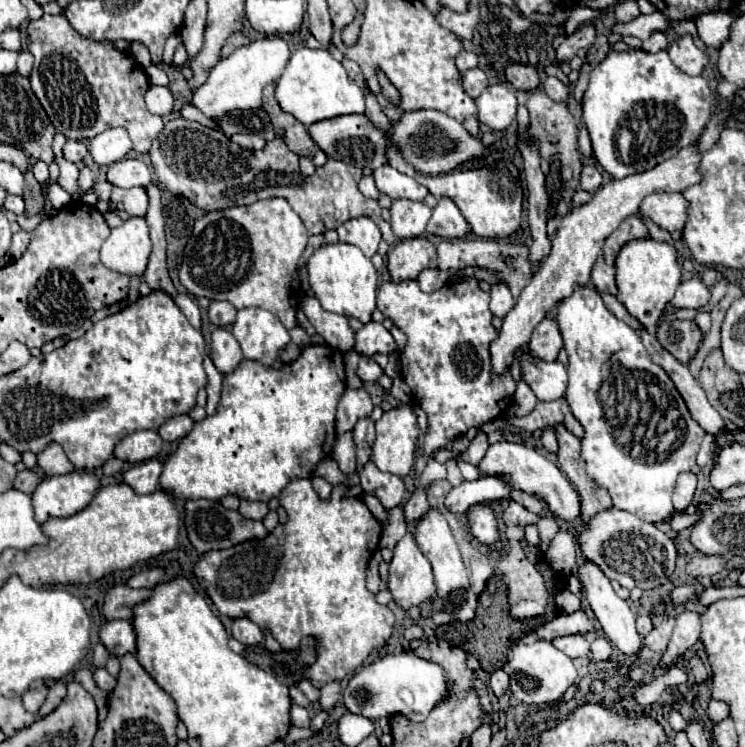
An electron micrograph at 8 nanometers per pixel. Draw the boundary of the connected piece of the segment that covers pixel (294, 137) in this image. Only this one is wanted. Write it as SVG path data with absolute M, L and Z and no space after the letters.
M267 85L265 87L265 91L263 91L263 109L271 117L275 133L279 137L283 137L287 147L291 151L295 151L299 157L313 157L315 151L317 151L317 145L309 137L305 125L299 123L293 115L281 111L279 103L273 97L273 91L275 91L275 85Z

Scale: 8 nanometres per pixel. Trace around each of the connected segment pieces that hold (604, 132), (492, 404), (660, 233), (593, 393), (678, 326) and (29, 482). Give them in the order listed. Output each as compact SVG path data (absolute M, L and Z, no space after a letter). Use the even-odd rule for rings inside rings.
M609 51L591 71L581 105L597 163L607 173L611 171L611 175L615 175L613 167L621 167L623 175L631 175L641 167L655 167L677 155L681 147L695 143L711 119L713 93L703 77L691 77L679 71L667 51ZM621 143L625 145L623 149L619 149Z
M461 277L461 281L453 281L435 293L423 293L417 281L401 281L397 285L393 281L385 281L379 287L377 305L379 311L407 335L407 345L401 351L401 375L411 389L413 401L429 417L429 431L423 439L423 449L427 455L433 455L441 447L447 447L469 427L479 429L487 421L497 419L505 413L513 399L517 383L511 377L511 387L493 387L495 375L491 367L489 345L497 337L497 329L491 323L493 315L489 311L489 293L479 287L477 277Z
M641 215L641 219L643 219L643 223L647 225L647 229L649 229L649 235L651 235L653 239L661 239L661 241L673 243L673 239L671 239L671 235L669 235L667 231L663 231L663 229L661 229L661 227L657 227L655 223L651 223L651 219L647 219L645 215Z
M591 283L577 287L571 297L559 303L557 323L569 355L569 387L565 399L585 431L581 437L581 461L585 463L587 475L597 487L609 491L613 507L629 511L655 525L663 523L673 515L671 495L675 491L675 479L683 471L695 467L695 457L705 437L703 427L693 421L683 397L667 373L649 359L639 335L607 311L601 295ZM615 365L633 371L647 371L665 387L663 397L653 401L647 413L633 419L633 427L627 435L613 433L615 439L611 439L611 427L607 427L609 421L599 401L599 389Z
M663 321L657 327L657 341L681 363L689 363L689 359L697 353L701 343L701 331L695 321Z
M23 469L23 471L17 475L13 487L19 489L19 491L23 491L23 493L33 493L39 483L41 483L41 477L39 477L33 469Z

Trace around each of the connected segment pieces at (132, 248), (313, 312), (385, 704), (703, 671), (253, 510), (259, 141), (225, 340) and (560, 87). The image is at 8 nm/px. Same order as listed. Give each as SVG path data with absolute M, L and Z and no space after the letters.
M129 217L127 221L123 221L123 225L111 229L111 235L101 247L101 263L123 275L143 275L149 255L151 255L151 239L149 227L143 217Z
M315 297L303 299L303 311L315 331L325 339L327 345L347 353L355 345L355 331L349 327L349 321L345 315L335 315L325 311Z
M413 653L385 655L383 659L361 667L347 683L343 691L343 701L347 711L365 715L369 719L391 717L403 713L411 721L423 721L429 711L447 695L445 671L431 661L425 661Z
M691 653L689 667L691 667L691 673L695 675L695 681L697 681L697 683L705 683L705 681L709 679L709 671L707 671L707 667L703 665L703 661L699 661L699 655L697 655L697 653Z
M241 501L239 505L239 513L245 517L245 519L255 519L255 521L263 521L265 515L269 513L269 507L267 503L261 503L261 501Z
M233 135L231 139L243 149L263 149L265 147L265 139L259 135Z
M215 329L211 335L211 359L215 367L227 375L231 373L243 359L241 347L231 331L227 329Z
M547 77L543 81L543 89L553 101L559 101L559 103L563 103L569 97L569 89L557 77Z

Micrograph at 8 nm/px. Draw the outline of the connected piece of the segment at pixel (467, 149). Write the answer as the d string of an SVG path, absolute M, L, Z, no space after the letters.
M433 109L403 113L401 121L393 125L391 135L393 141L399 145L399 149L403 151L405 159L423 175L447 173L449 169L455 169L457 165L487 153L487 147L481 143L481 139L471 137L459 121Z

